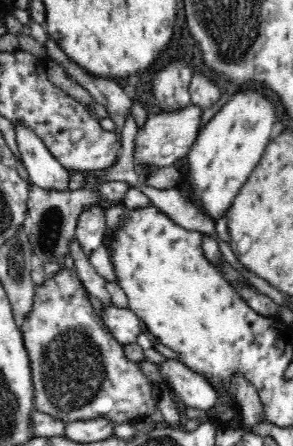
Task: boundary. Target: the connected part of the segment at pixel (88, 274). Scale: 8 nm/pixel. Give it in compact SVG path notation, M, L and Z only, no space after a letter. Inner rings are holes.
M79 243L71 245L71 256L74 259L76 275L85 291L91 296L98 297L102 304L112 304L109 293L105 290L105 278L101 277L91 265L89 258L85 256Z

